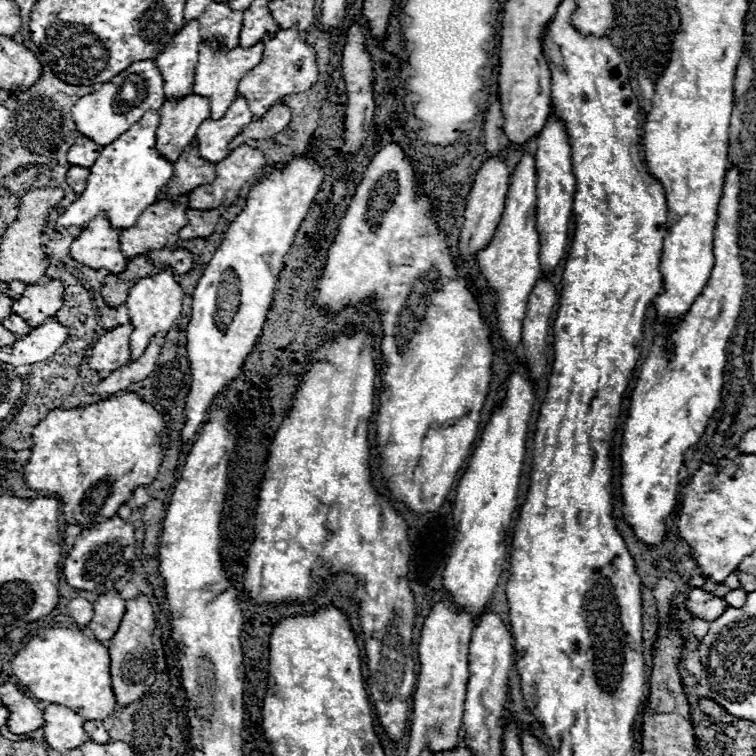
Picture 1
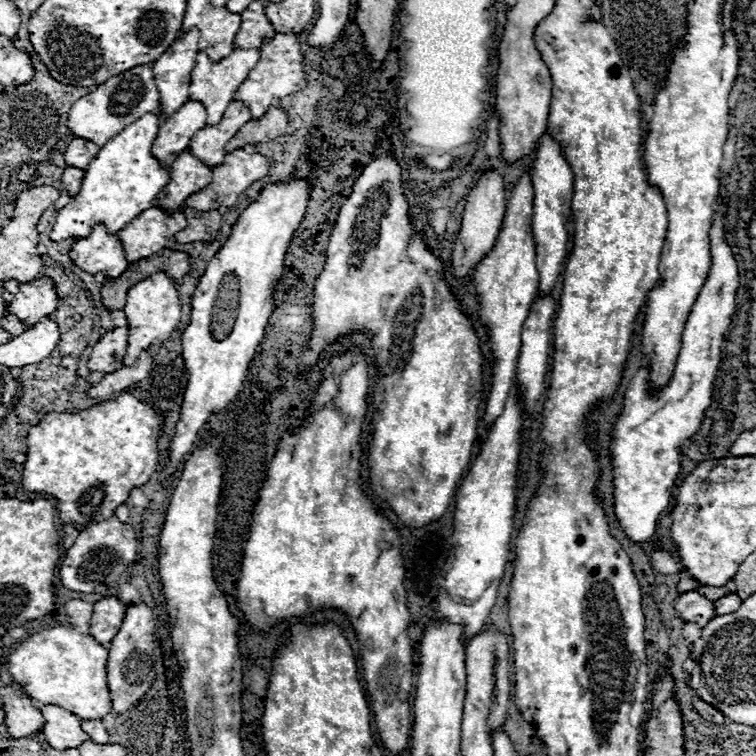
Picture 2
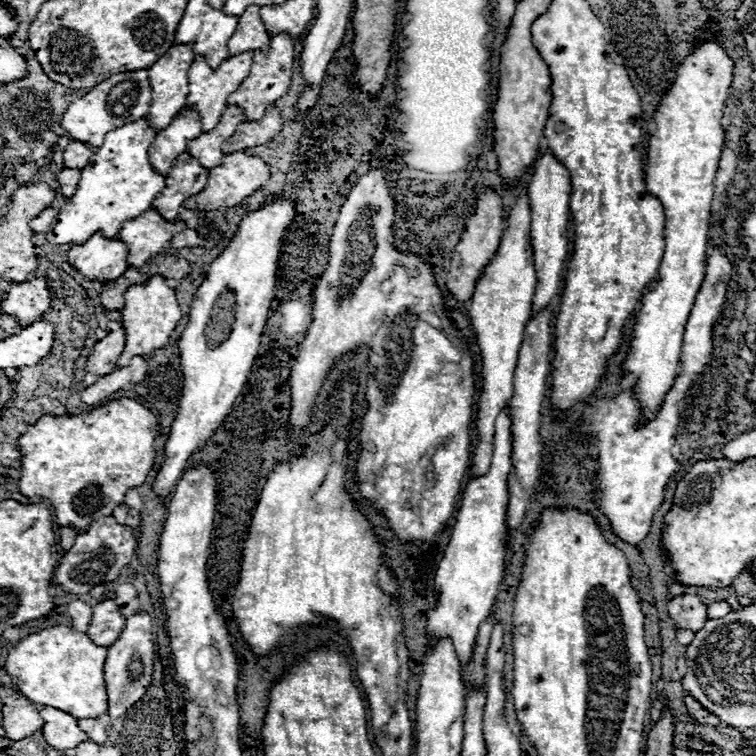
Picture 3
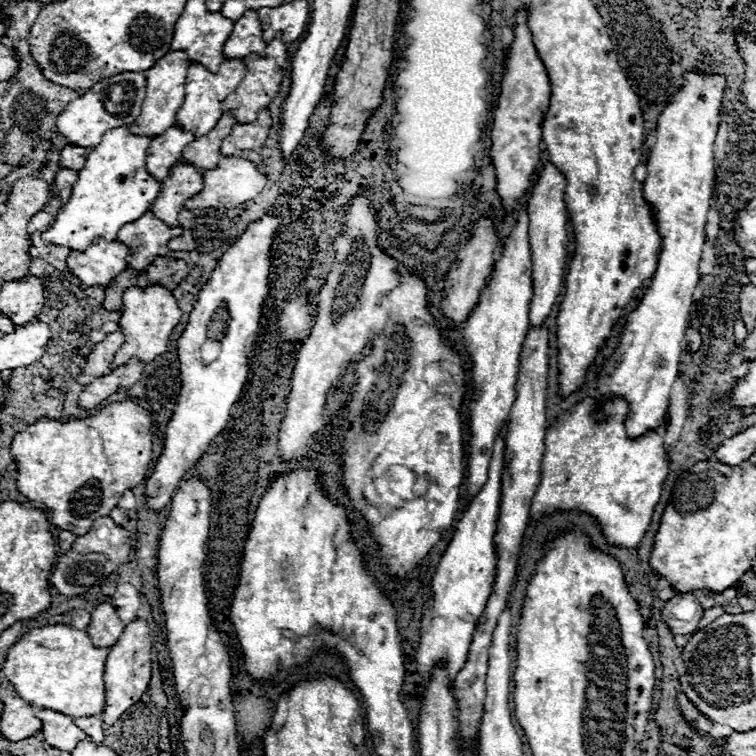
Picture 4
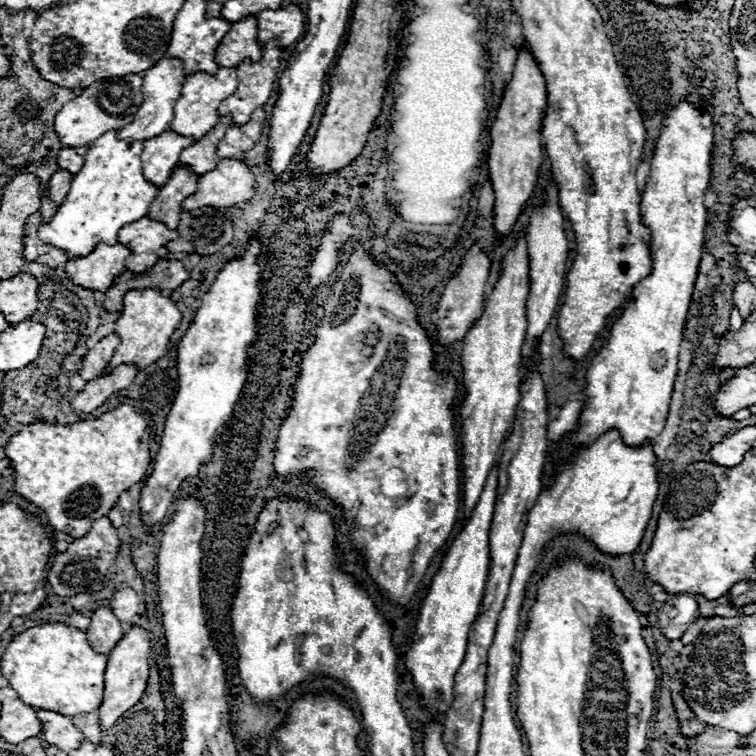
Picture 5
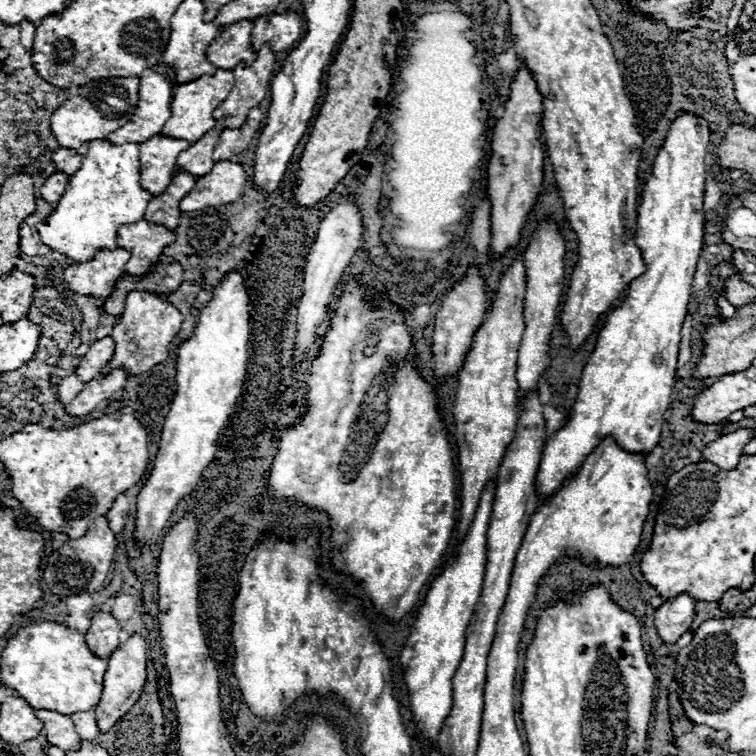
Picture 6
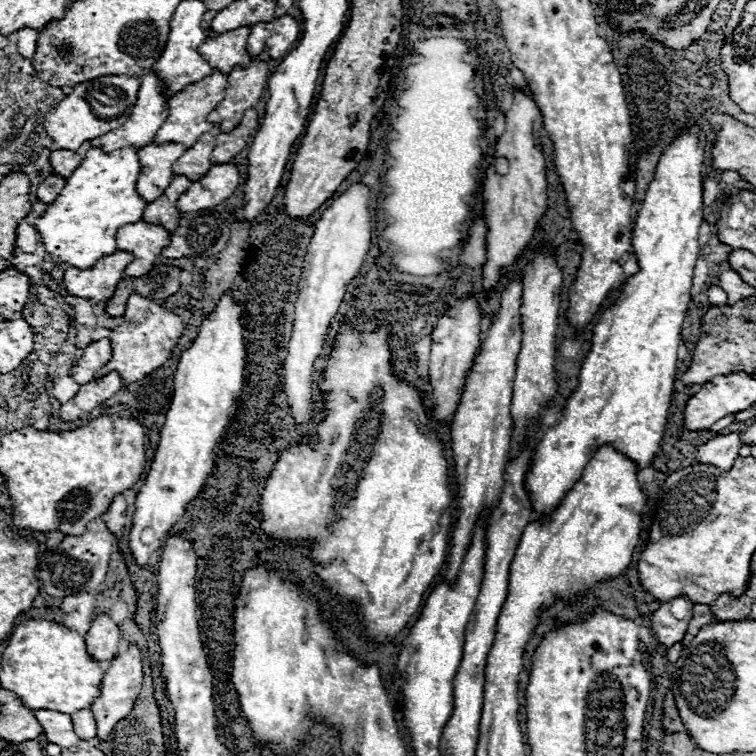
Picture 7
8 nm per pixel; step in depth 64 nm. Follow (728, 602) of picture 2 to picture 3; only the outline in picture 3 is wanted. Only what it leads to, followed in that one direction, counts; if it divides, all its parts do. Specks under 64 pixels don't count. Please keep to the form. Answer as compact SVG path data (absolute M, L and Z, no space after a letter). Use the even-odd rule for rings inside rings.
M714 602L708 606L708 618L720 618L732 612L732 606L728 602Z

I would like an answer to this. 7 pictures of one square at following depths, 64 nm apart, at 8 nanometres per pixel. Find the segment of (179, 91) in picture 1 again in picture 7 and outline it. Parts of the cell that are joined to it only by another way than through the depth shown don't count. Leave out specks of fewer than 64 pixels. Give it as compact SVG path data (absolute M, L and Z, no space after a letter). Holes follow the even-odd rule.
M144 72L140 76L140 92L138 92L136 108L132 110L130 118L116 132L108 132L106 136L92 140L92 146L100 146L104 152L112 152L112 150L118 150L118 148L130 146L130 144L136 148L142 148L154 140L156 132L166 122L166 118L168 118L168 100L166 100L164 86L160 84L160 80L156 80L156 76L152 76L152 72Z

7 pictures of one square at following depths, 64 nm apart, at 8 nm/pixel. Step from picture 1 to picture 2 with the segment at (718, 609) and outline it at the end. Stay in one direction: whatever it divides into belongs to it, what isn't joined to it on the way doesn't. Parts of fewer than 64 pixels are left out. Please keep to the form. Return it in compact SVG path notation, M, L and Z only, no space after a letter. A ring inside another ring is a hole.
M696 590L680 594L678 600L674 600L674 604L678 608L678 614L686 622L698 622L700 626L706 626L716 616L714 602L710 602L708 598L704 598Z

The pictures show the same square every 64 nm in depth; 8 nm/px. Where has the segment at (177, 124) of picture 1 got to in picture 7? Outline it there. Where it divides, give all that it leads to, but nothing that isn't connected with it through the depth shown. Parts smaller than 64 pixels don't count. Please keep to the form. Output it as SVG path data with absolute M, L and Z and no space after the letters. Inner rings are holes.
M148 144L148 148L140 148L140 176L138 176L138 192L144 200L152 202L164 194L164 190L172 182L172 164L184 154L182 144Z

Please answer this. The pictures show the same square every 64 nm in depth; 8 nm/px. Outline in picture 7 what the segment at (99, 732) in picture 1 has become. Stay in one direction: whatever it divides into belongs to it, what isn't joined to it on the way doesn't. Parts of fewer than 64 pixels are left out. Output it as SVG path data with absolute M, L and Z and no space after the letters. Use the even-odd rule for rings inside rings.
M80 710L80 712L74 712L70 716L72 716L74 730L82 740L96 738L96 722L94 722L94 714L90 710Z

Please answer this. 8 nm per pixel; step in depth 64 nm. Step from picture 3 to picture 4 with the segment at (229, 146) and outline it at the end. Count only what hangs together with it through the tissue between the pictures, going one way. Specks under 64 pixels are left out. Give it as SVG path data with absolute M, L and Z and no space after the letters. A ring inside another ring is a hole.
M264 108L258 114L256 122L236 124L232 134L222 142L220 152L224 156L234 156L234 154L240 154L242 150L254 150L254 148L262 146L272 130L272 124L274 124L274 116L268 108Z

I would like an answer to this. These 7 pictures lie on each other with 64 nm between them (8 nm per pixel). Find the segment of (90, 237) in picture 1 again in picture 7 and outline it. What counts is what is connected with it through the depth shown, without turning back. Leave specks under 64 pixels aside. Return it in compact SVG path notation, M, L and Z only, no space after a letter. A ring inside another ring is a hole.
M116 250L112 256L102 256L92 268L68 268L64 272L64 286L72 296L106 302L116 290L116 284L124 278L128 262L132 262L132 254Z

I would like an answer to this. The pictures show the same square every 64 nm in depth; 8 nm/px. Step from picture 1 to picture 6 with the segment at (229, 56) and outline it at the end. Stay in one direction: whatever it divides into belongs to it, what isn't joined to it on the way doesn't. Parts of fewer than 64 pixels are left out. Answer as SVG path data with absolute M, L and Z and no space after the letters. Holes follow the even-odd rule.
M216 70L214 76L200 76L200 80L192 80L192 84L184 84L184 88L176 88L174 98L172 98L172 116L168 124L164 124L162 134L180 138L180 140L188 140L188 142L200 140L210 128L216 126L212 112L230 94L232 88L234 88L232 70Z

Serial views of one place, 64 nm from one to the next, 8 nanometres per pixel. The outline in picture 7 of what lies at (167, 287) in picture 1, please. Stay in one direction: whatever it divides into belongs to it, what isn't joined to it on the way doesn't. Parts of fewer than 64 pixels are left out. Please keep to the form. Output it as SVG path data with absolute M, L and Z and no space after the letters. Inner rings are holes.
M130 294L128 302L126 302L126 312L124 312L124 324L116 326L112 330L112 358L108 360L108 364L101 368L96 374L96 378L100 378L112 370L120 372L122 382L130 384L134 380L140 380L144 376L148 376L154 368L162 366L170 354L172 348L176 346L176 340L182 334L182 318L178 314L174 314L172 310L164 308L162 304L158 304L156 300L144 298L140 294Z

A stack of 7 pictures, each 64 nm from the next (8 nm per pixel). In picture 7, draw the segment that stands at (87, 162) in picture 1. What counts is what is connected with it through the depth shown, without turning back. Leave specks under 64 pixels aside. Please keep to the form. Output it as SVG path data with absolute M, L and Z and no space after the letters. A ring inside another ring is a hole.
M84 142L78 150L54 150L50 154L50 164L54 168L54 174L68 178L78 168L78 164L82 162L82 156L86 154L88 148L90 148L90 144Z

